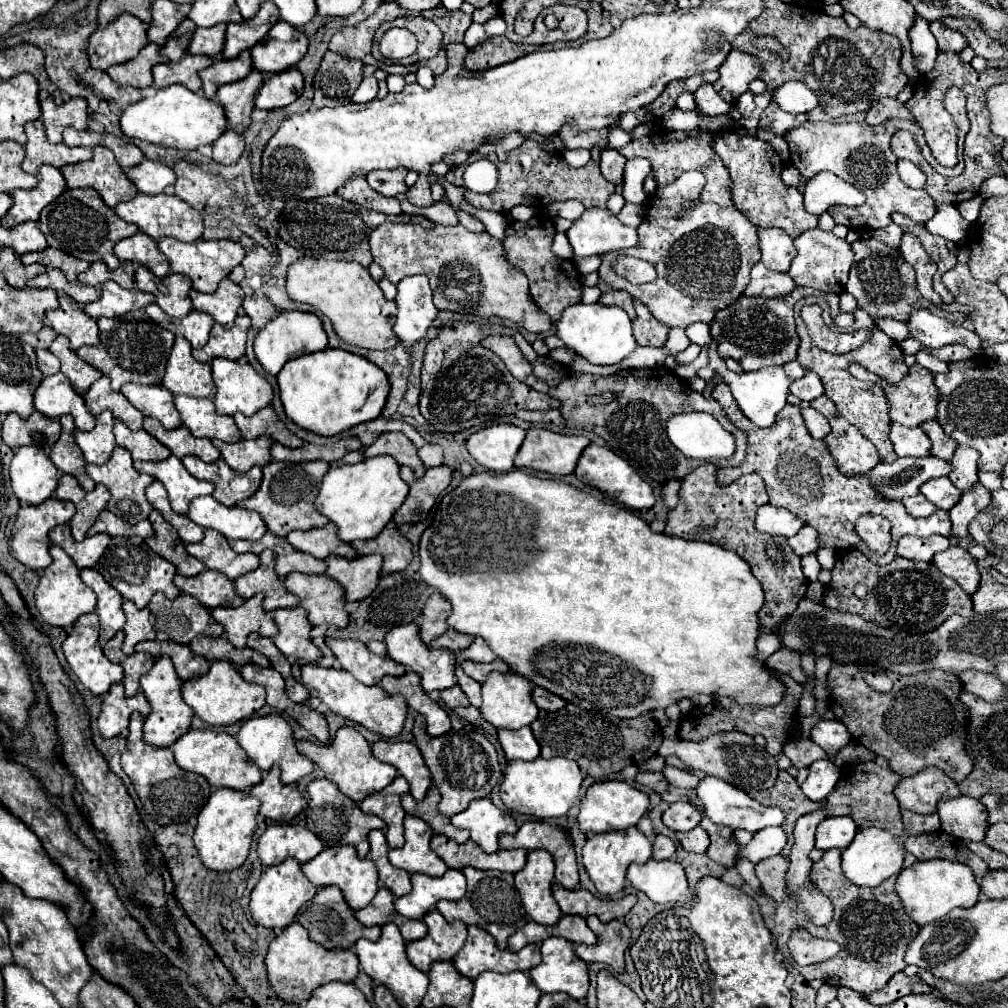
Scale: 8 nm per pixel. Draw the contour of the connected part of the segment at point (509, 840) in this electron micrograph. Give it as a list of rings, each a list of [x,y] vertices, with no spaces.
[[[526,822],[516,834],[500,834],[500,848],[548,850],[556,864],[556,882],[568,890],[578,886],[578,866],[572,840],[560,826],[546,822]]]

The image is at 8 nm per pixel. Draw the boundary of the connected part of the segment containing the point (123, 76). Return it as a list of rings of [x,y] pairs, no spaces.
[[[150,42],[142,48],[142,52],[134,60],[124,62],[120,66],[110,66],[106,72],[118,84],[146,88],[152,84],[152,66],[164,62],[164,58],[158,52],[160,52],[160,46]]]

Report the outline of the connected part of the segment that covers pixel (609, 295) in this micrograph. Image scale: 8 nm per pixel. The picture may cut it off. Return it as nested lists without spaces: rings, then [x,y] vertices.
[[[610,290],[606,294],[600,296],[598,300],[600,304],[604,306],[620,306],[628,312],[628,316],[634,320],[636,318],[636,312],[634,312],[634,306],[632,306],[632,296],[628,292],[622,292],[622,290]]]

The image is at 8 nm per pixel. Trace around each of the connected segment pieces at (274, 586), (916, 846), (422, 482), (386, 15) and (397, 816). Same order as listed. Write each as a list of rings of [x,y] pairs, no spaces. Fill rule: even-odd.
[[[264,550],[260,554],[260,566],[238,580],[234,580],[238,596],[244,600],[252,598],[254,594],[264,594],[264,610],[276,610],[276,608],[292,608],[298,606],[298,598],[294,594],[288,594],[284,590],[282,580],[274,574],[274,552]]]
[[[942,830],[936,832],[922,832],[920,836],[908,836],[904,840],[904,848],[914,854],[918,860],[932,860],[932,858],[944,858],[968,864],[974,870],[974,876],[978,880],[984,878],[984,874],[990,872],[990,868],[984,864],[982,858],[978,858],[974,852],[970,852],[962,840],[956,840],[954,836],[948,836]]]
[[[442,464],[436,468],[428,468],[420,480],[410,484],[410,492],[402,502],[402,508],[398,508],[398,512],[394,514],[394,522],[414,524],[418,520],[424,520],[430,508],[448,488],[450,480],[452,480],[452,470],[448,466]]]
[[[384,2],[384,4],[378,6],[378,10],[372,16],[368,16],[360,24],[338,30],[332,36],[332,40],[330,40],[330,50],[336,52],[336,54],[340,54],[340,56],[360,58],[364,64],[380,66],[388,74],[390,72],[402,72],[402,74],[406,74],[406,72],[412,70],[410,66],[408,68],[402,68],[402,66],[386,66],[386,64],[376,62],[376,58],[370,54],[370,44],[372,44],[372,38],[374,38],[374,32],[378,30],[378,26],[384,20],[394,20],[394,18],[404,16],[404,14],[408,14],[408,12],[404,12],[398,6],[398,2]]]
[[[398,776],[382,792],[376,792],[376,794],[368,796],[364,802],[360,802],[360,808],[364,814],[374,814],[386,822],[386,840],[388,840],[390,848],[404,846],[406,812],[400,806],[400,798],[406,792],[408,792],[408,782],[402,776]]]

